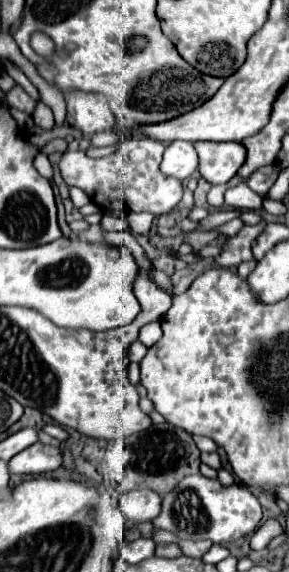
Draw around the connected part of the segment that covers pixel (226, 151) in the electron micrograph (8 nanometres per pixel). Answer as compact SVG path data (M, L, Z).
M194 142L194 148L200 160L198 172L212 186L226 184L246 158L240 142Z

